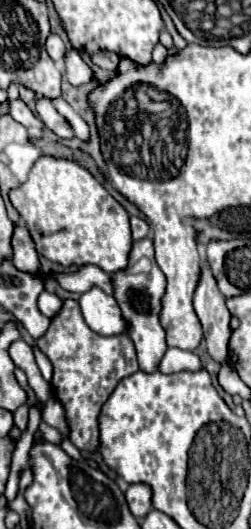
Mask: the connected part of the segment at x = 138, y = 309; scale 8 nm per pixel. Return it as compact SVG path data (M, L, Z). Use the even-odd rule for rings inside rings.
M144 238L134 242L132 246L132 258L128 262L128 268L118 270L114 274L110 274L112 284L114 284L114 298L122 310L122 316L126 320L126 334L128 338L134 342L136 352L138 352L138 364L142 372L156 372L158 364L166 352L166 332L160 324L160 310L162 310L162 296L166 294L166 276L162 274L162 270L158 268L156 260L154 260L154 248L152 248L152 240ZM140 258L148 258L152 262L152 270L150 272L134 272L132 266L140 260Z

